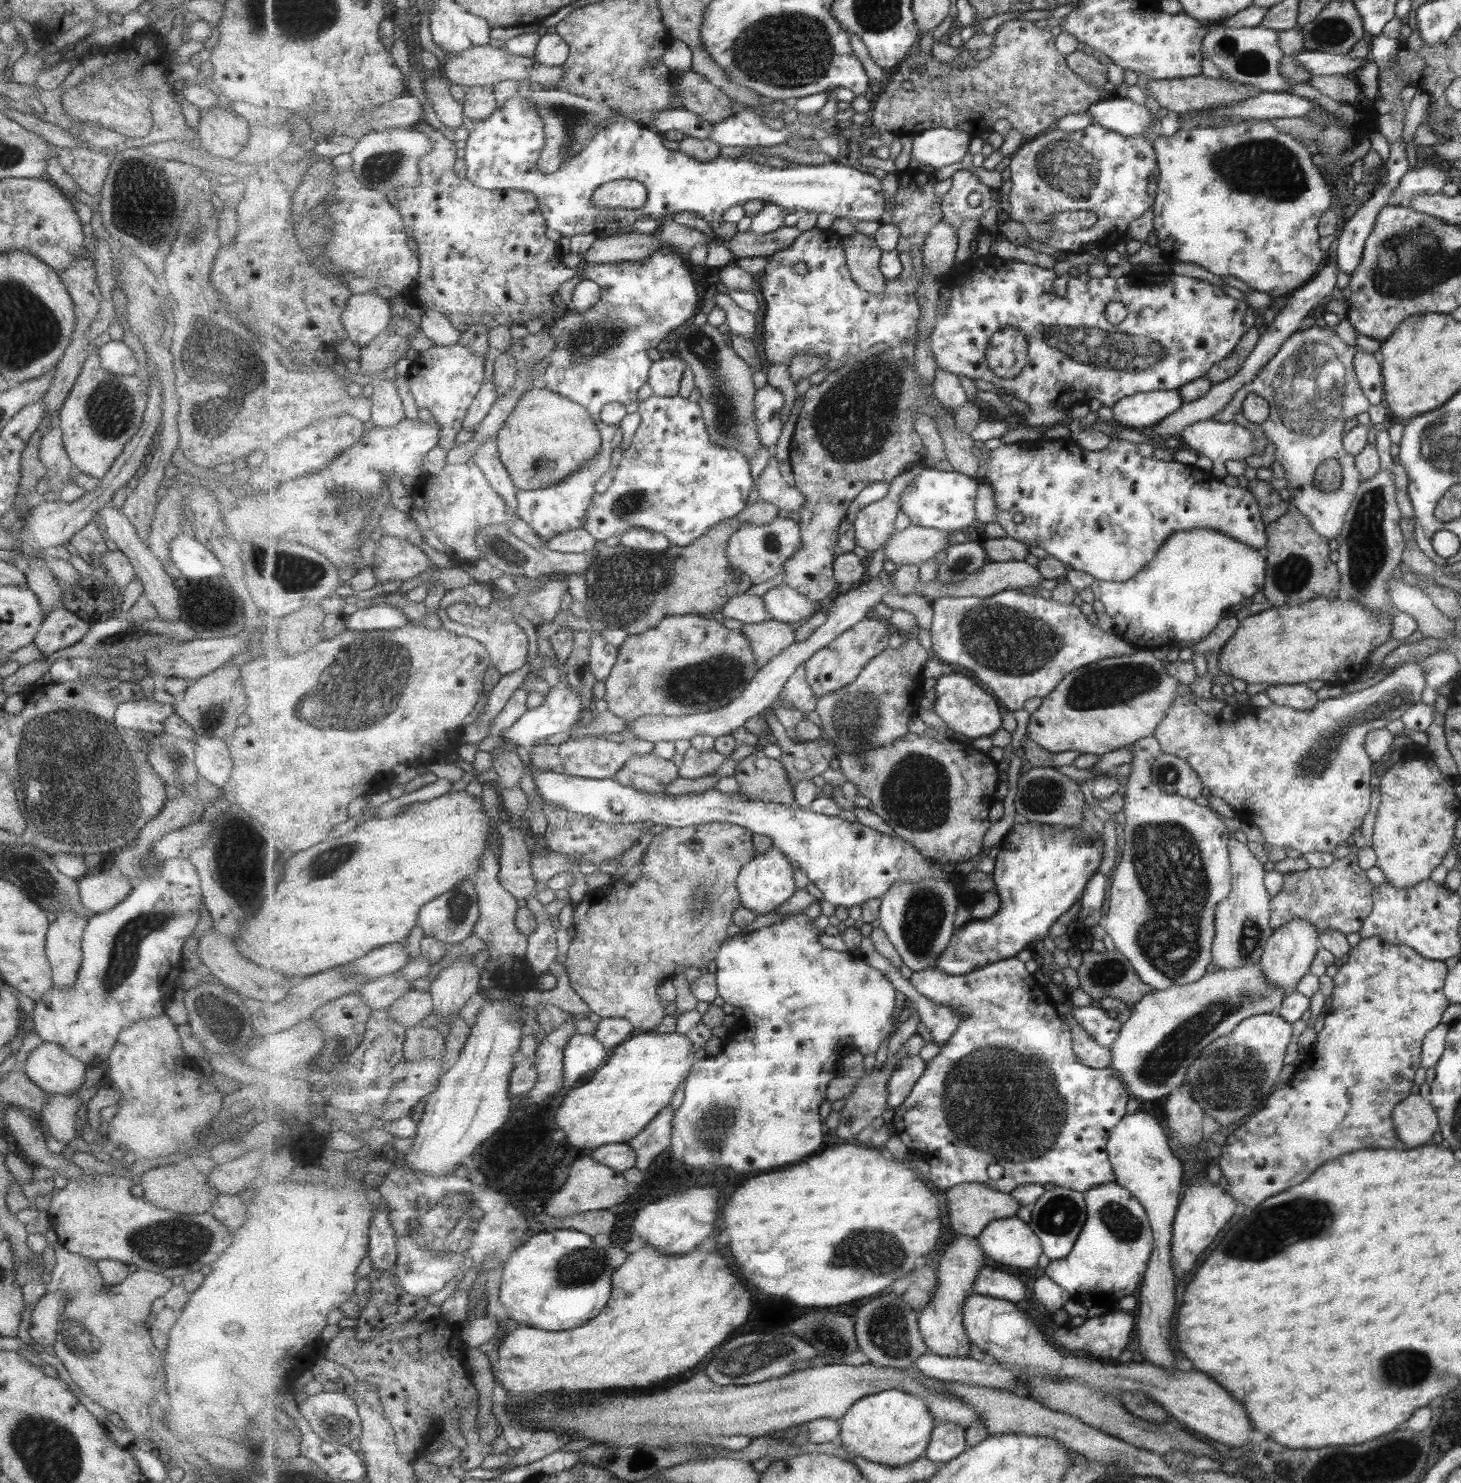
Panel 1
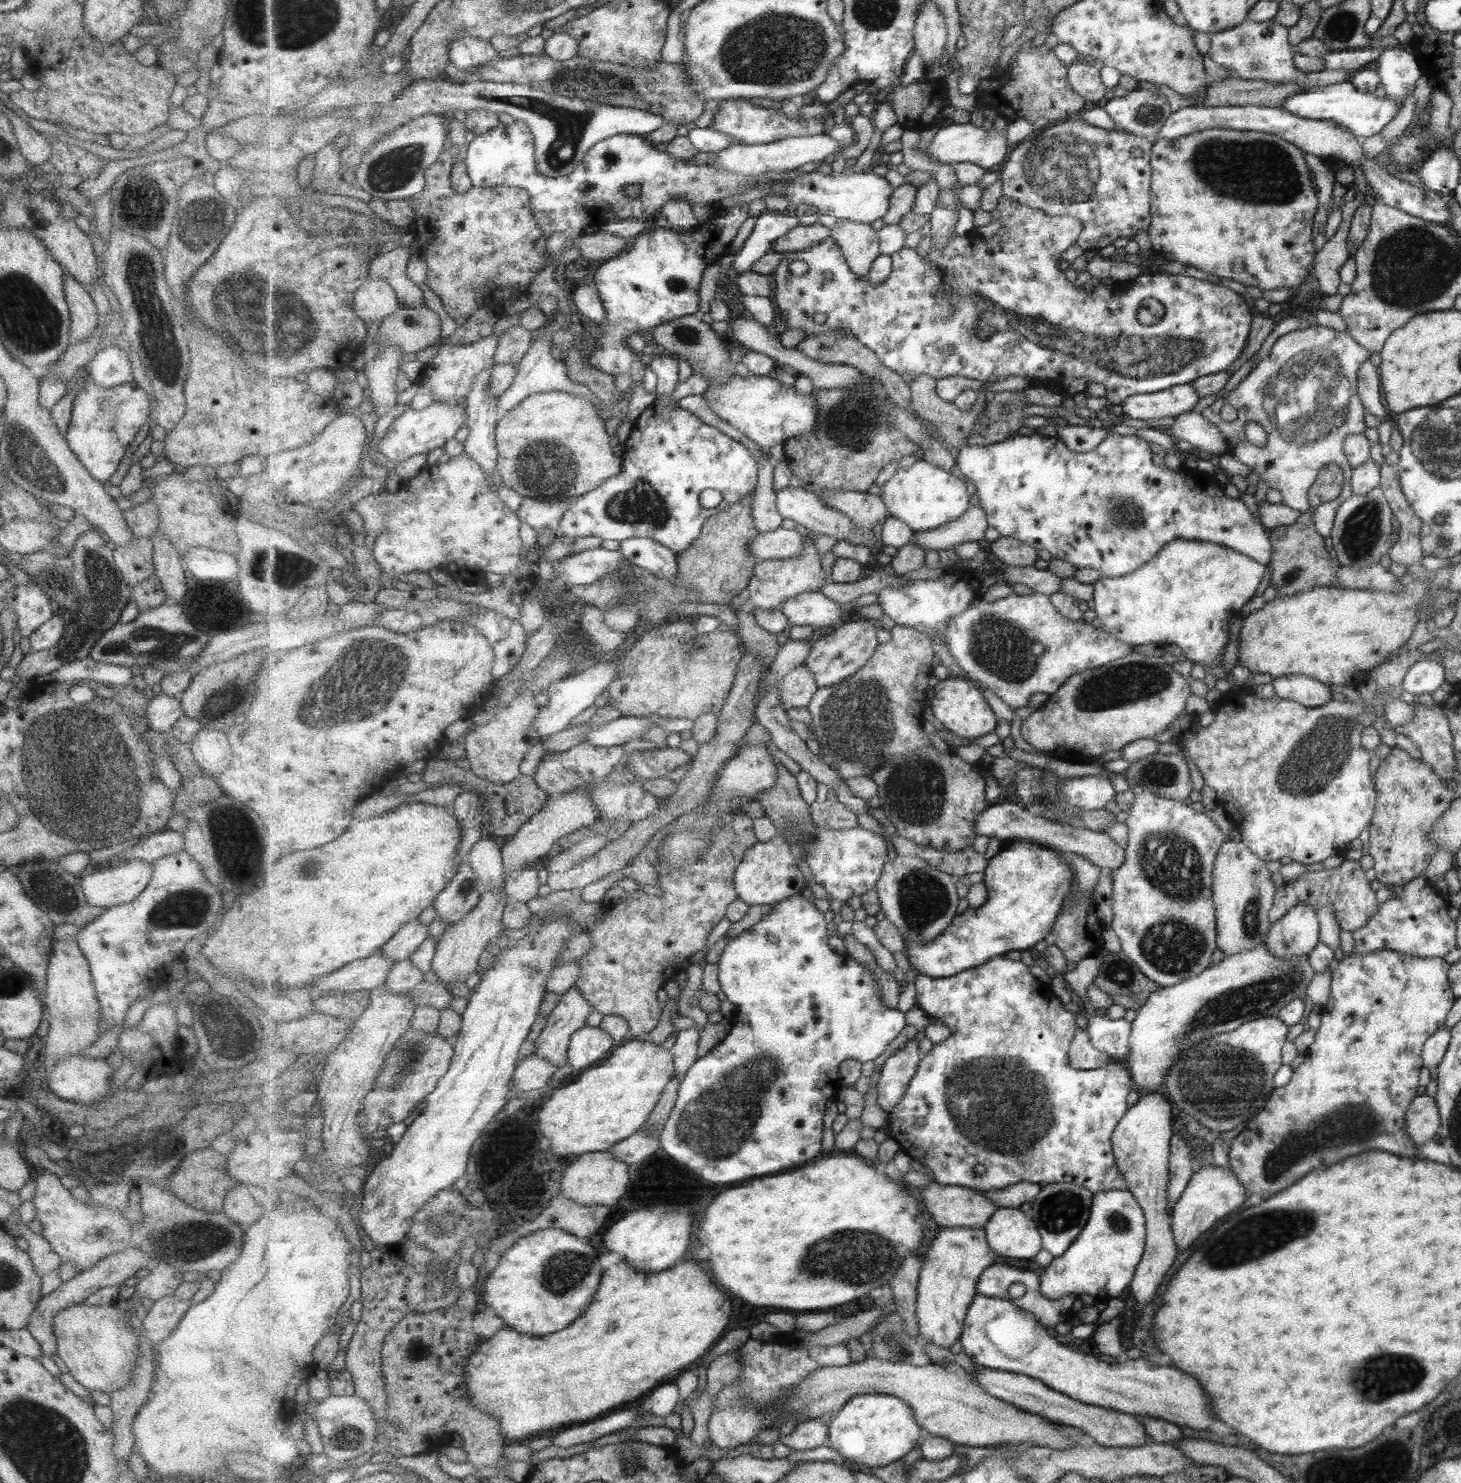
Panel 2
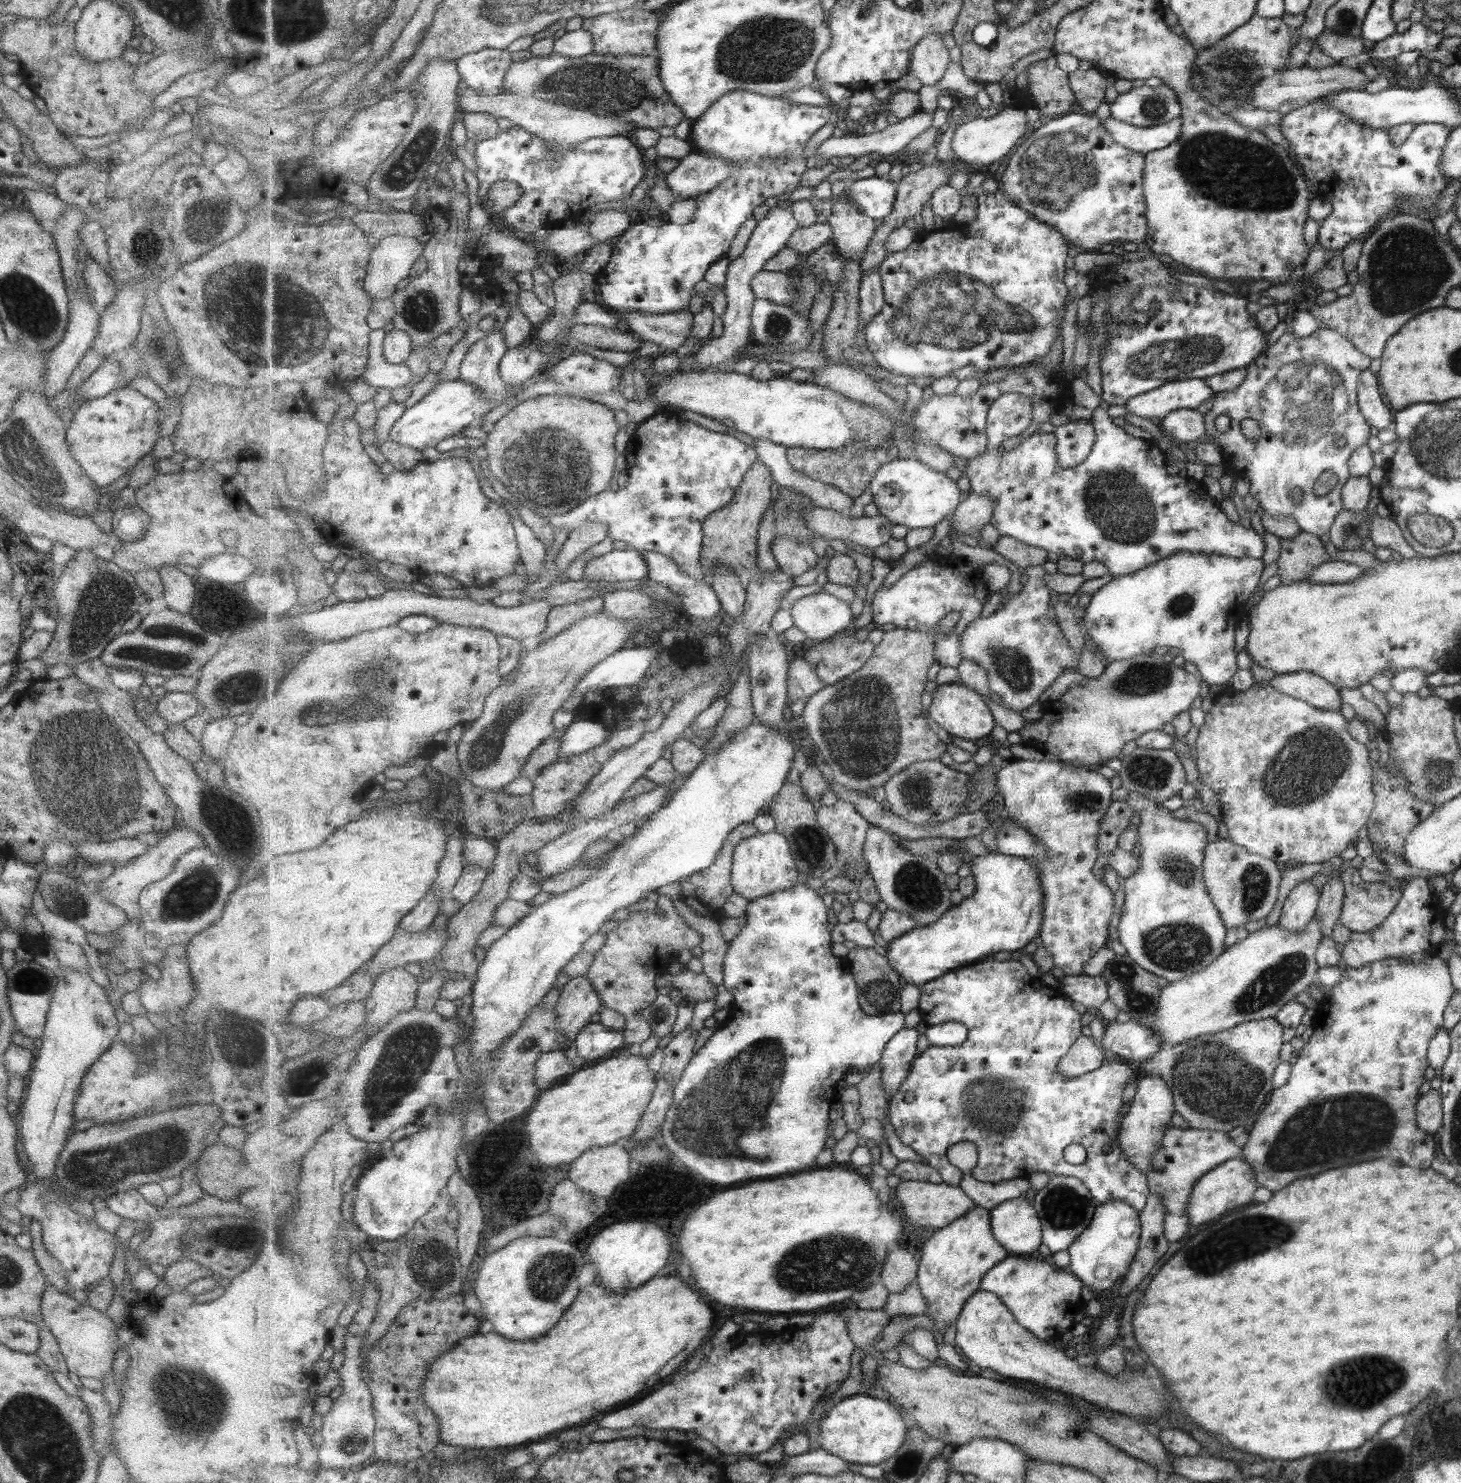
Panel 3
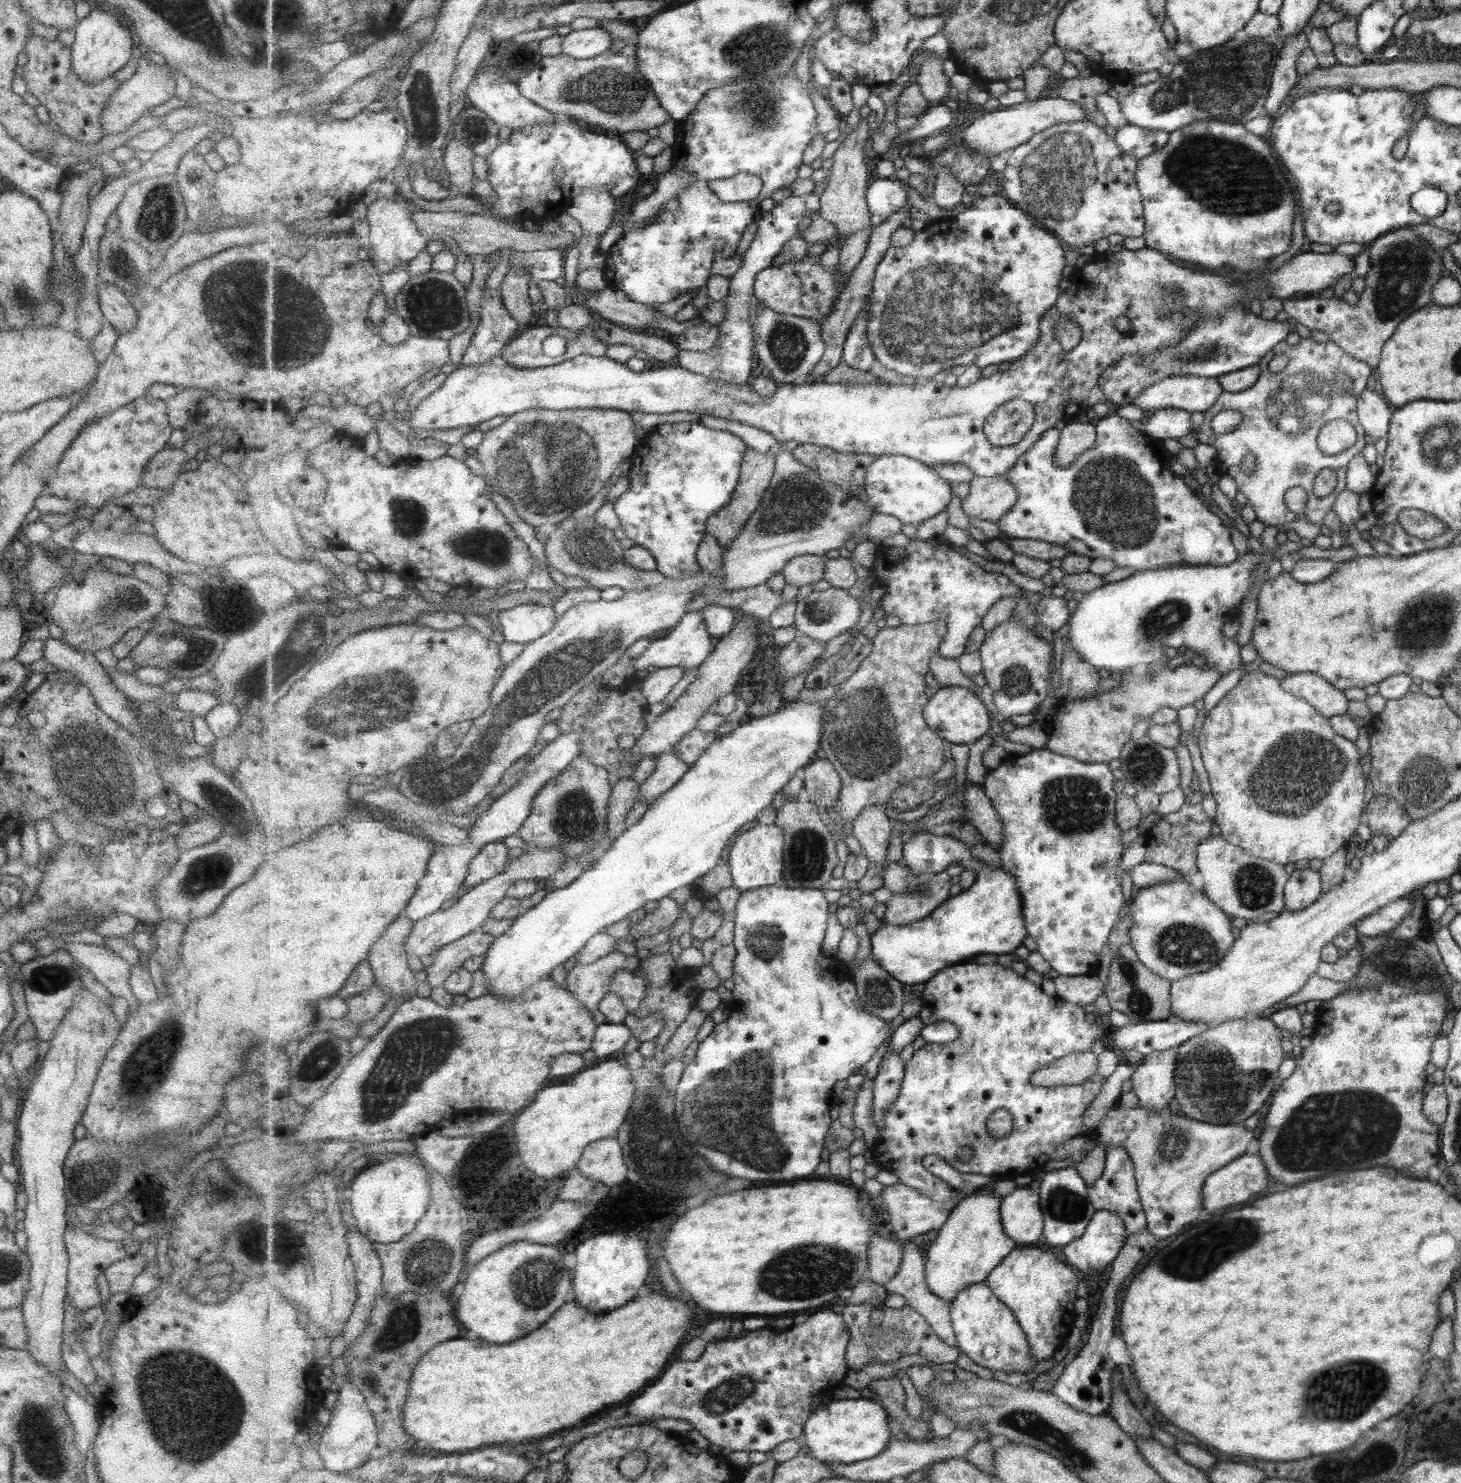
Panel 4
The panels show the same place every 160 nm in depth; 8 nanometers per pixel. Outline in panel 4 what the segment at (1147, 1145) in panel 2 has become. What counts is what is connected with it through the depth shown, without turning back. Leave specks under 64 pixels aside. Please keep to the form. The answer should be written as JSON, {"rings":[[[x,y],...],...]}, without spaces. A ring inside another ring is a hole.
{"rings":[[[1168,1049],[1161,1052],[1153,1052],[1141,1058],[1139,1066],[1133,1067],[1130,1081],[1131,1091],[1137,1097],[1137,1105],[1147,1107],[1148,1110],[1163,1110],[1173,1098],[1176,1092],[1175,1070],[1177,1067],[1177,1050]]]}

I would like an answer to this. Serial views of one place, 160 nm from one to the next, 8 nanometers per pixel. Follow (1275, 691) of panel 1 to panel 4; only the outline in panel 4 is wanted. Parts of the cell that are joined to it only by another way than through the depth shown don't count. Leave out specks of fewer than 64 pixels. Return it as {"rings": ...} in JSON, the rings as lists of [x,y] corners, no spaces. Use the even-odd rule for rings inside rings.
{"rings":[[[1286,674],[1279,681],[1279,686],[1288,694],[1305,699],[1305,702],[1325,715],[1325,718],[1343,715],[1346,712],[1348,700],[1342,692],[1315,674]]]}

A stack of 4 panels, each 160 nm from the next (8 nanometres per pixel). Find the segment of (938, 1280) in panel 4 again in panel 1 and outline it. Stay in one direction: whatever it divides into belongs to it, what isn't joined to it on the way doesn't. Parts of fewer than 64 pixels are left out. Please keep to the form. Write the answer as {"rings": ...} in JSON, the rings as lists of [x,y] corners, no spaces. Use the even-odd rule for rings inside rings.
{"rings":[[[958,1234],[945,1249],[939,1261],[938,1277],[940,1280],[933,1301],[929,1307],[919,1313],[920,1329],[923,1338],[928,1343],[929,1352],[941,1356],[968,1357],[971,1354],[971,1339],[964,1325],[964,1306],[968,1296],[973,1295],[973,1285],[980,1270],[990,1264],[984,1247],[980,1245],[978,1237]]]}

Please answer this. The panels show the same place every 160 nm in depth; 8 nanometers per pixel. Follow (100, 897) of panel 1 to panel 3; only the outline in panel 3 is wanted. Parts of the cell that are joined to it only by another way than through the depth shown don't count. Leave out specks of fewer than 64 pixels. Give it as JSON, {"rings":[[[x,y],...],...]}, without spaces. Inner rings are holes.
{"rings":[[[179,826],[163,834],[155,844],[149,845],[143,854],[132,858],[121,866],[115,867],[113,872],[98,884],[98,895],[113,906],[120,908],[128,918],[138,919],[138,894],[151,882],[167,876],[177,862],[179,855],[201,846],[201,837],[193,829]]]}

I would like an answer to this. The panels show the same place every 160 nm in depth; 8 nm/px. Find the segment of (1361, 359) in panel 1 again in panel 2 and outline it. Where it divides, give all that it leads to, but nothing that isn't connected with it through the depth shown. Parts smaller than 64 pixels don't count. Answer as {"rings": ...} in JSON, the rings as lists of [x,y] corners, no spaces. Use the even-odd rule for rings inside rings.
{"rings":[[[1368,358],[1361,364],[1357,377],[1357,394],[1360,394],[1364,409],[1381,422],[1385,416],[1385,408],[1381,404],[1378,369],[1378,366],[1374,366]]]}

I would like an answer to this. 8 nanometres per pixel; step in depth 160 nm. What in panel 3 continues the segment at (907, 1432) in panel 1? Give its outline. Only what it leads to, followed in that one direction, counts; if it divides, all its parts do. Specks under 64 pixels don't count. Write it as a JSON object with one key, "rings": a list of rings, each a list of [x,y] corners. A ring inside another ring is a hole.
{"rings":[[[861,1392],[832,1407],[820,1423],[820,1448],[855,1464],[880,1465],[895,1456],[907,1438],[903,1410],[891,1401]]]}

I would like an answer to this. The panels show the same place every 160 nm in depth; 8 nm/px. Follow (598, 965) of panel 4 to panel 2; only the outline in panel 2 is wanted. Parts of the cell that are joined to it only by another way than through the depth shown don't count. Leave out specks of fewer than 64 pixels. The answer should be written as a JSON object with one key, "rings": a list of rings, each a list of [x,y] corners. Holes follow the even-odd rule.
{"rings":[[[574,986],[560,997],[559,1003],[550,1013],[547,1027],[537,1041],[535,1054],[559,1069],[565,1068],[569,1060],[571,1037],[588,1026],[587,1019],[593,1011],[586,997]]]}

